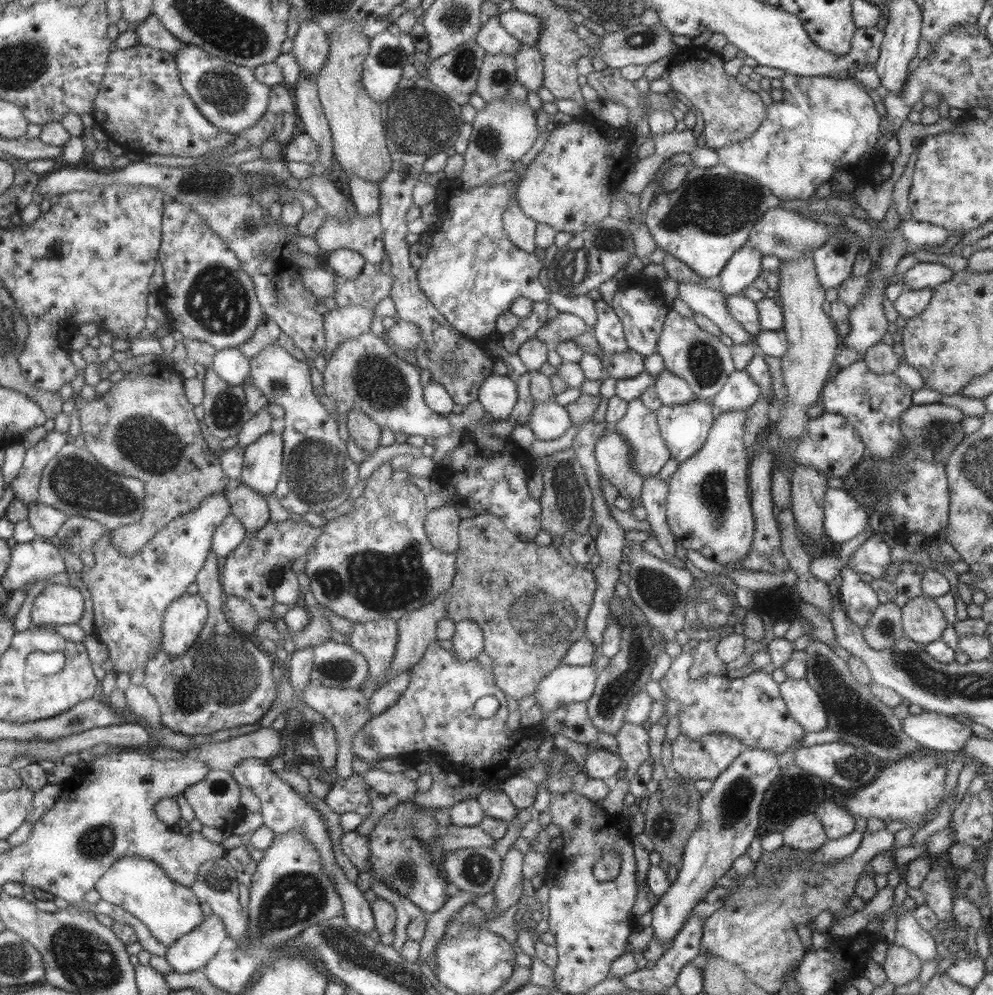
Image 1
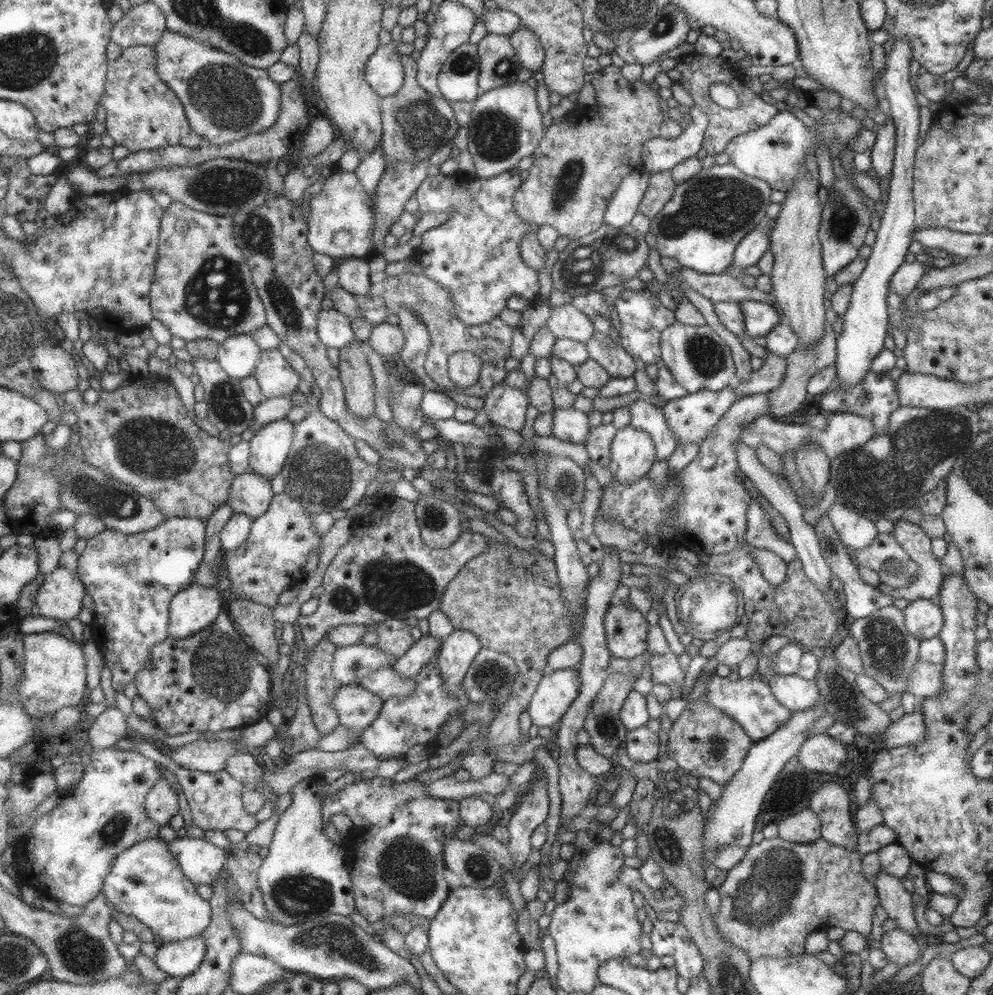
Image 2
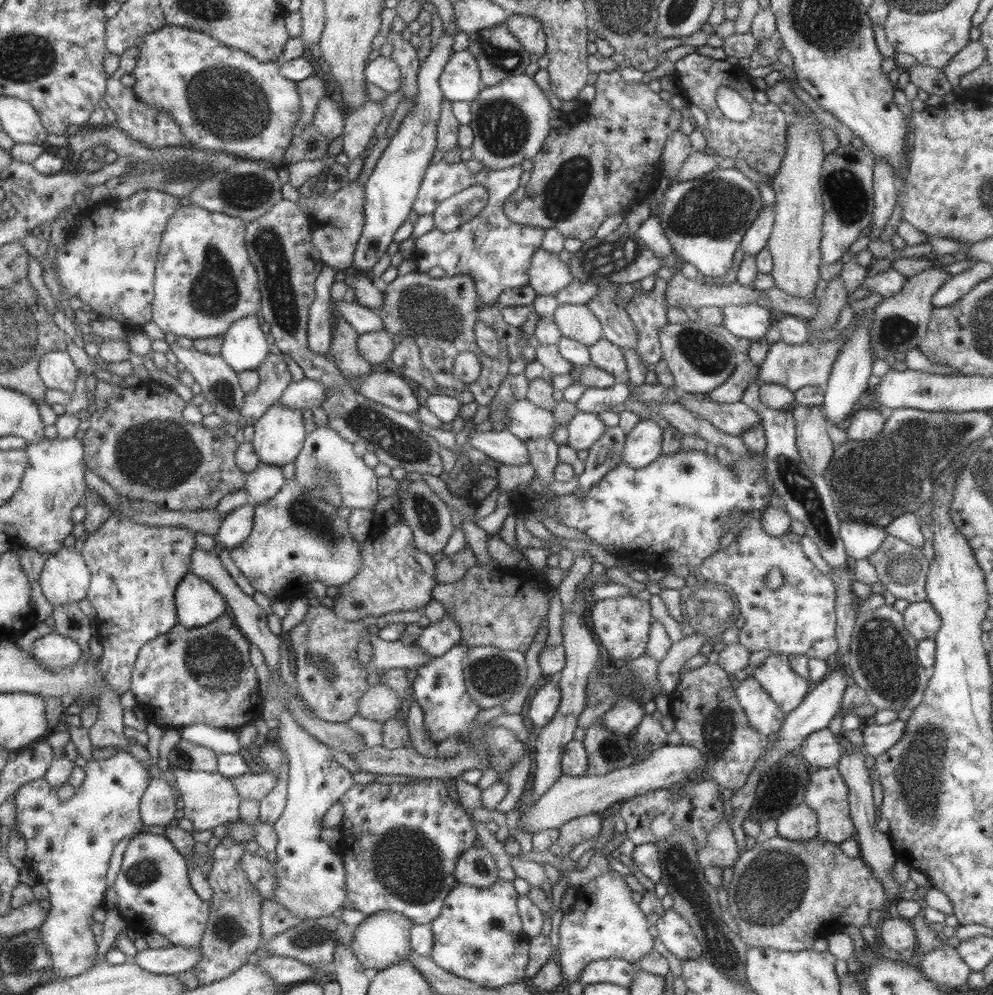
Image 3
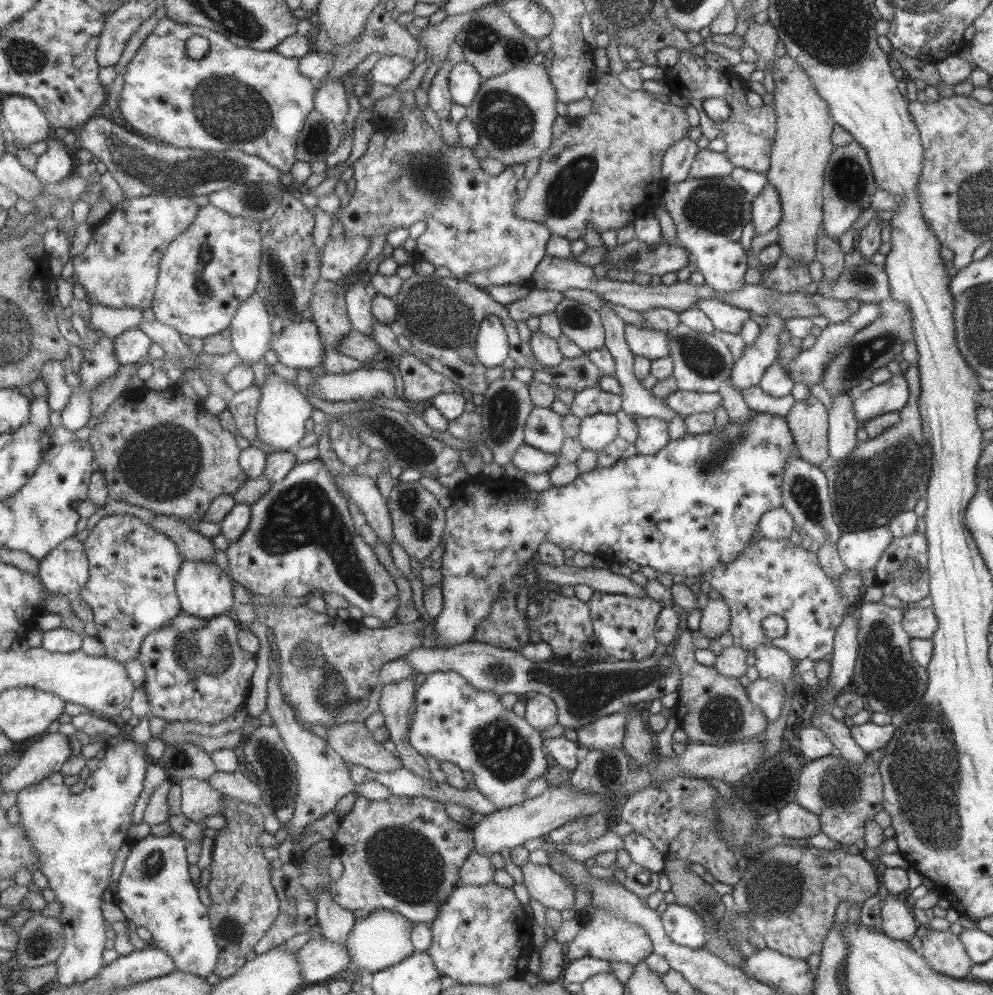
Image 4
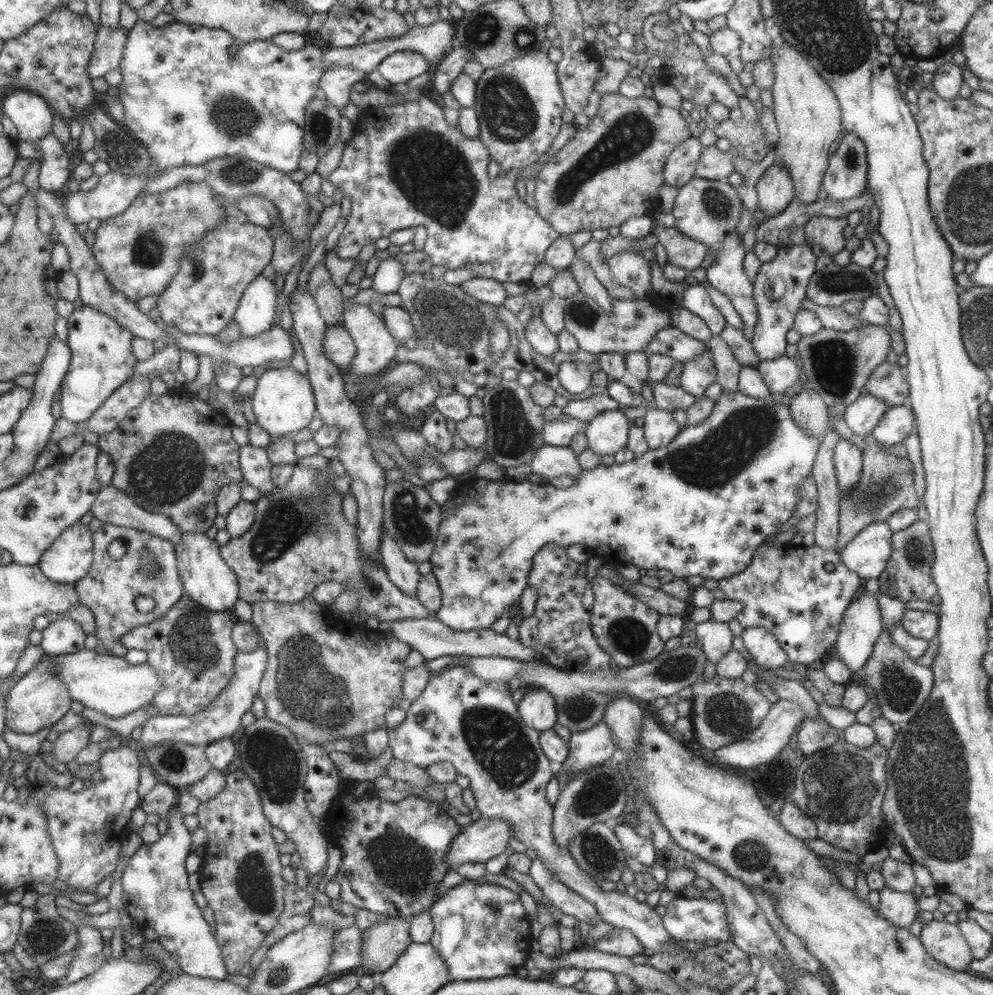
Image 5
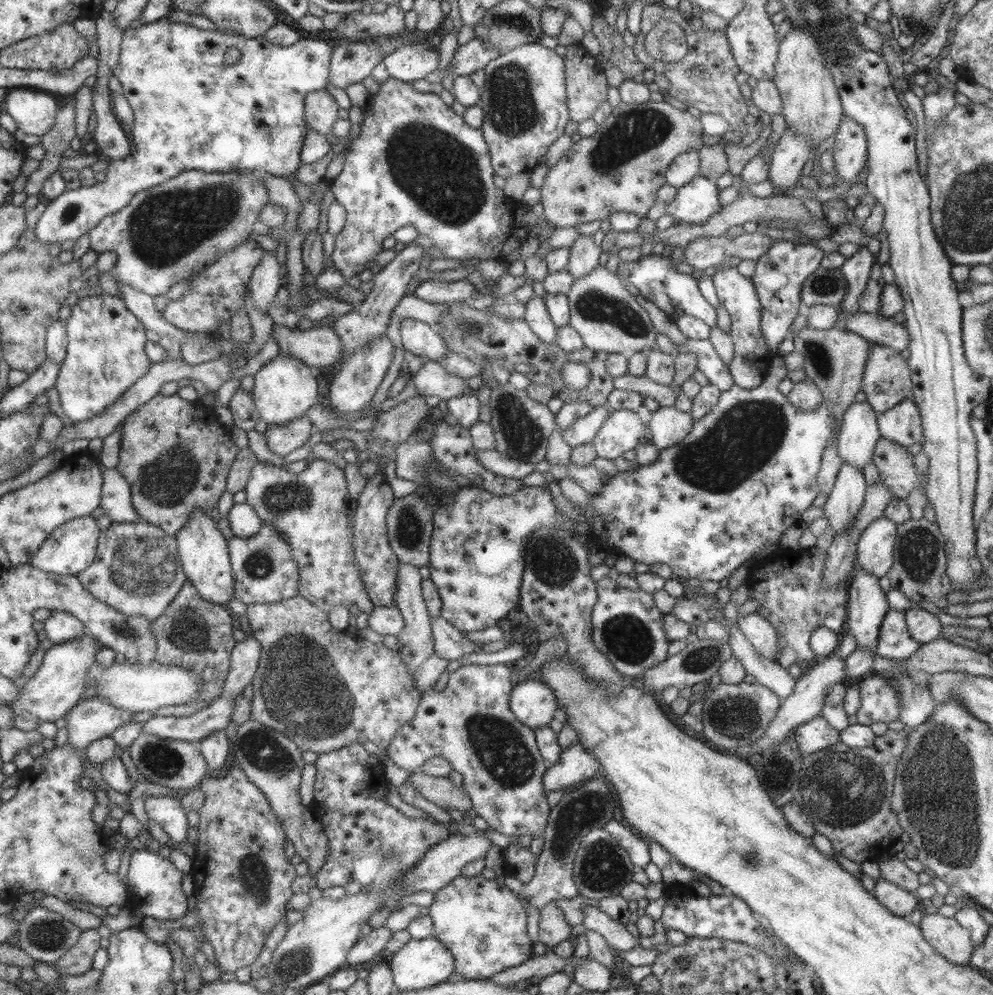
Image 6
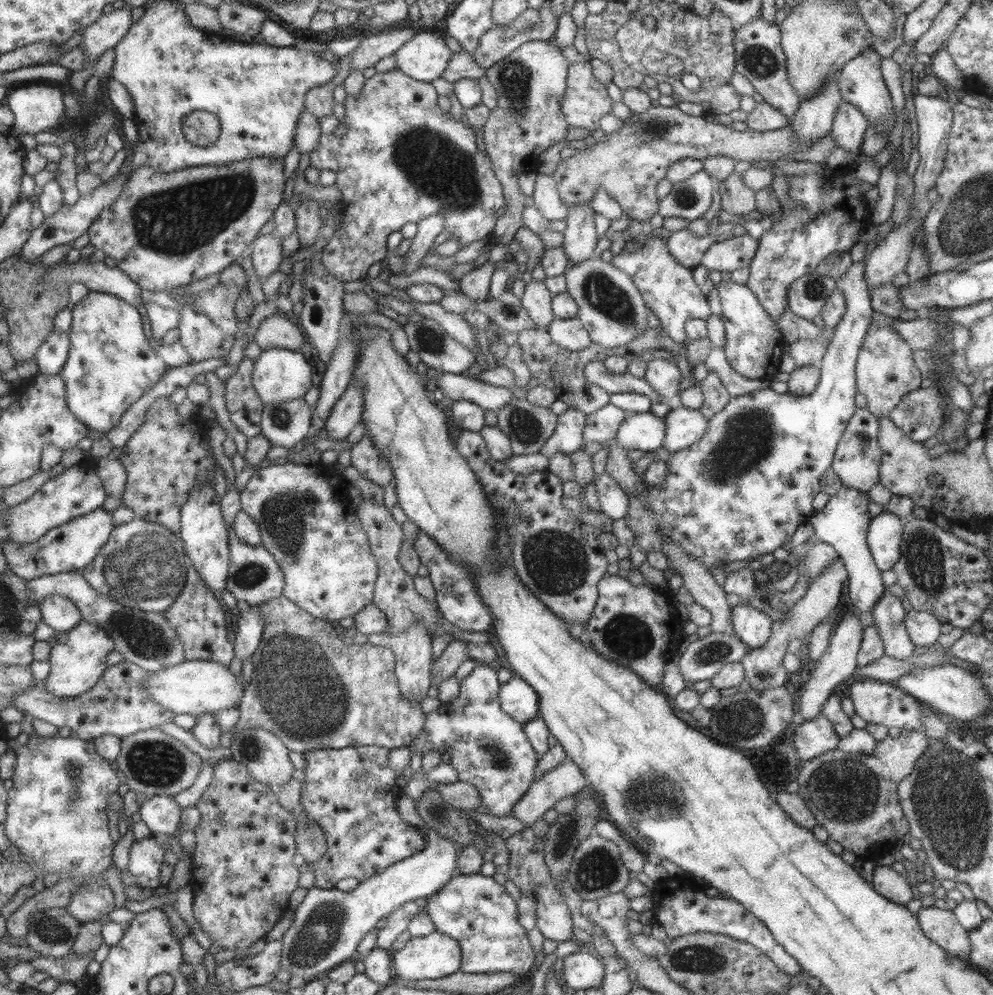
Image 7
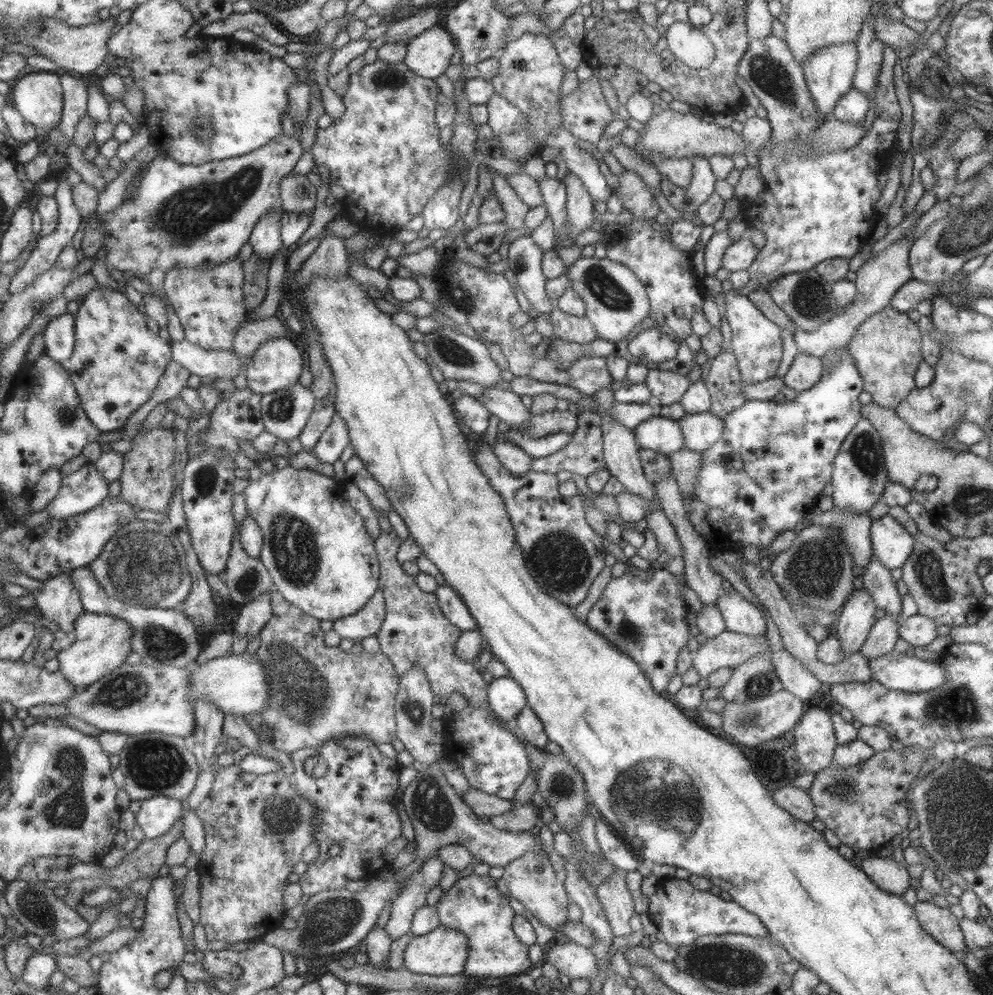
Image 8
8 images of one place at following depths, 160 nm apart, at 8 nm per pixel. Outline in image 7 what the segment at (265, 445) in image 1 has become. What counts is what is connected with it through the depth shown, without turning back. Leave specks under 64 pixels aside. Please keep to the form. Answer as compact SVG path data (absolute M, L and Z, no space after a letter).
M270 348L263 350L253 362L251 384L262 404L302 397L311 385L311 366L297 350Z

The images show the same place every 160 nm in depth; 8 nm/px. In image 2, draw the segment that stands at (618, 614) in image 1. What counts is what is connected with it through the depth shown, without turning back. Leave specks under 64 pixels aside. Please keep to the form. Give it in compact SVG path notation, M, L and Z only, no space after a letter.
M621 672L608 673L603 686L600 688L597 697L591 702L591 709L585 718L583 730L589 735L589 745L599 754L599 756L607 757L611 760L619 747L624 747L625 737L627 737L627 730L621 723L619 710L625 702L625 696L631 690L631 683L633 683L639 676L636 674L622 674Z

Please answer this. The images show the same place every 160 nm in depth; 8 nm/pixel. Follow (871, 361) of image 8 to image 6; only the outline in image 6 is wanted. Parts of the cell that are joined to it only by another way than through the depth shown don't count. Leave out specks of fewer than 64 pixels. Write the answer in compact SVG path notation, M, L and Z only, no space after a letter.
M869 343L868 347L860 391L878 415L912 396L912 380L900 352L877 343Z

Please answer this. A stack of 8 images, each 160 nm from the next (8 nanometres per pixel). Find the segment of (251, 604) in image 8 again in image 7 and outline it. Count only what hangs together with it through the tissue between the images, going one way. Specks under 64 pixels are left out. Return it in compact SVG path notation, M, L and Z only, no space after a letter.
M257 607L240 611L236 624L237 632L233 642L234 656L243 662L249 656L251 658L254 648L259 644L264 624Z

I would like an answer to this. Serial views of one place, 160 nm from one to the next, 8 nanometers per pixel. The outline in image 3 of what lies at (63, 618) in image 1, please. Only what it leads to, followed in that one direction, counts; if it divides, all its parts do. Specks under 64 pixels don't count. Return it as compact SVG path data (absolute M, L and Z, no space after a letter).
M59 547L44 557L38 584L43 596L51 606L78 602L86 598L90 572L80 551L73 547Z

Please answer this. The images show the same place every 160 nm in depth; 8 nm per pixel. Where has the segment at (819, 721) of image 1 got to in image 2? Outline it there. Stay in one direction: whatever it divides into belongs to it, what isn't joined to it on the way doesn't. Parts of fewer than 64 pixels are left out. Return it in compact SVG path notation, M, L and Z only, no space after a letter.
M770 673L766 682L775 701L792 713L807 712L807 708L815 708L819 694L817 685L812 680L805 680L796 674Z

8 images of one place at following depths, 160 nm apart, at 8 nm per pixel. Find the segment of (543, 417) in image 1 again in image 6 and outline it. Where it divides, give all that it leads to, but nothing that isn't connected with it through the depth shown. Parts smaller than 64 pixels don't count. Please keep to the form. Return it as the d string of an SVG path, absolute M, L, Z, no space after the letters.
M619 409L610 411L605 422L590 442L596 456L613 460L643 441L639 433L644 430L643 423L635 411Z

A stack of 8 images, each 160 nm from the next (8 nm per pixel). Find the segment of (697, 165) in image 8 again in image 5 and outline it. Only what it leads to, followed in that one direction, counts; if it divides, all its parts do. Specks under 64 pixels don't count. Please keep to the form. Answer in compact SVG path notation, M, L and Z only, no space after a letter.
M696 177L677 189L676 197L671 209L675 218L674 228L687 236L688 239L703 245L714 252L711 267L705 270L705 282L717 288L725 296L740 318L739 329L747 340L751 340L754 326L758 317L755 300L752 296L752 282L743 272L742 261L746 250L741 244L741 236L735 228L741 215L740 200L737 189L729 185L726 180L707 180Z

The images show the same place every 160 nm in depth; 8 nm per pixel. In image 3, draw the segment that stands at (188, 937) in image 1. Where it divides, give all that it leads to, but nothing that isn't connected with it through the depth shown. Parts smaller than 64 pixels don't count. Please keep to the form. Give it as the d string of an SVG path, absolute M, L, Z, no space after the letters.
M171 945L161 948L147 947L145 950L136 951L130 962L151 974L177 975L193 968L199 957L199 948Z

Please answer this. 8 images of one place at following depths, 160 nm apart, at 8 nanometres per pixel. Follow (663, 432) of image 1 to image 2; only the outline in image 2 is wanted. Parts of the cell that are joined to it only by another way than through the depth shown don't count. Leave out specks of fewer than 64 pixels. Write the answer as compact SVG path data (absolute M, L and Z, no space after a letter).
M731 385L714 392L701 389L668 400L662 406L662 413L679 442L699 443L704 438L704 432L718 423L736 399Z

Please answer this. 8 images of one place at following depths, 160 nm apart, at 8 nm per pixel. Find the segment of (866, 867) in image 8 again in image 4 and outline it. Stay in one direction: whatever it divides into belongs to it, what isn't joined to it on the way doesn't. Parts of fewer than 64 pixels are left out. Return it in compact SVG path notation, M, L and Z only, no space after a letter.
M889 892L880 902L880 917L882 931L895 940L909 941L919 926L907 902Z

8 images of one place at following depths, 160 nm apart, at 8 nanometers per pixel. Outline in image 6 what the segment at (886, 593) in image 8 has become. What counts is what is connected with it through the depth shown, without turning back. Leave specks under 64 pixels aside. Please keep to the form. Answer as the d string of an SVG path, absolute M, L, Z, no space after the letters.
M889 608L881 620L874 652L883 658L899 661L911 656L918 644L908 633L904 611Z

